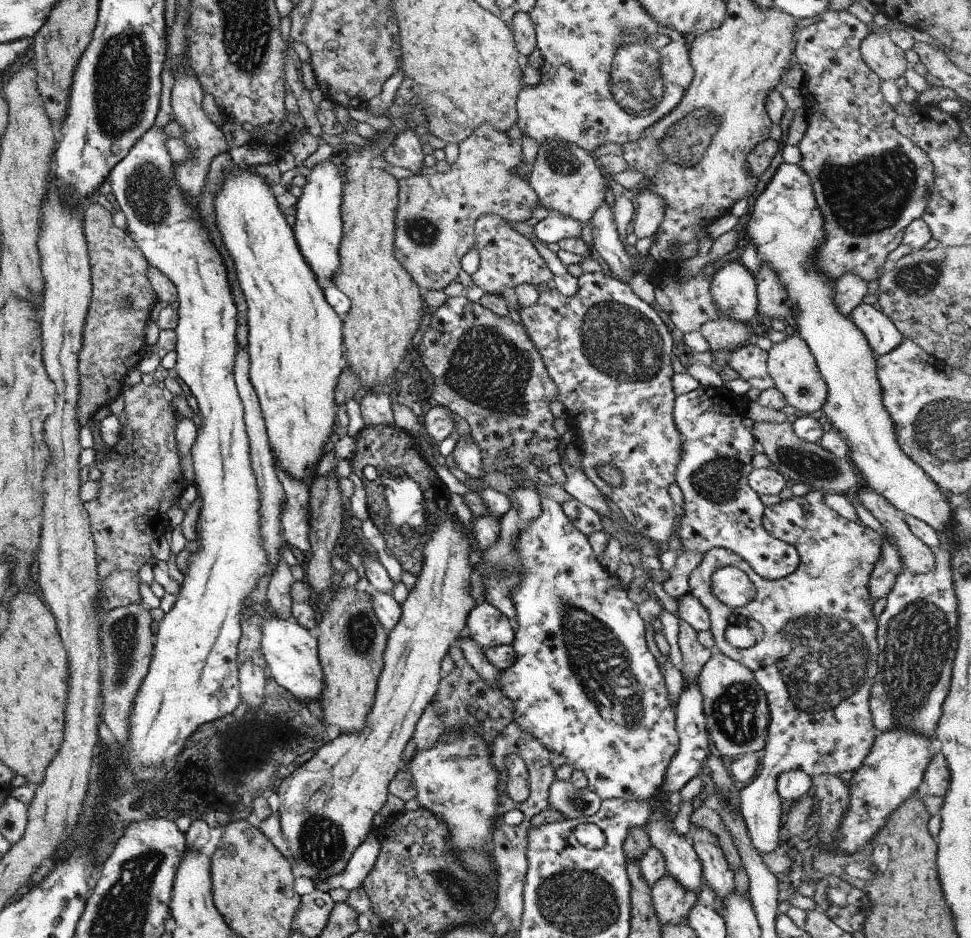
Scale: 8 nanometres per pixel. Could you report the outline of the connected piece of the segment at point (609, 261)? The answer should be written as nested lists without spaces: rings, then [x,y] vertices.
[[[606,200],[593,213],[589,222],[592,226],[592,247],[599,253],[609,272],[627,285],[634,272],[631,270],[630,256],[619,241],[613,211]]]

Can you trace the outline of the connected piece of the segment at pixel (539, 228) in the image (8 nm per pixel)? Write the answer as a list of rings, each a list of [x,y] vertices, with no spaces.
[[[547,216],[540,221],[533,222],[534,236],[545,244],[557,243],[565,238],[580,236],[582,225],[569,217]]]

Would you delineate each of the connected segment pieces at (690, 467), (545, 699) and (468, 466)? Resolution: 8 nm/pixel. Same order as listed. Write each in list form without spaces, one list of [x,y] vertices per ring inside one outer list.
[[[699,385],[692,391],[688,393],[684,393],[674,398],[674,403],[672,406],[672,419],[677,432],[680,434],[680,442],[681,442],[681,452],[679,457],[679,462],[676,466],[676,471],[674,474],[674,482],[678,485],[679,490],[681,491],[681,496],[683,503],[680,506],[683,509],[683,515],[679,516],[677,519],[677,528],[675,530],[677,534],[677,540],[683,546],[683,550],[685,551],[697,551],[701,555],[705,554],[708,550],[715,546],[723,546],[727,550],[731,550],[736,555],[739,555],[741,558],[744,558],[749,566],[761,577],[767,580],[777,580],[791,574],[797,565],[799,564],[798,554],[795,550],[794,546],[791,546],[789,543],[785,541],[780,541],[779,539],[773,538],[761,525],[762,516],[764,513],[764,506],[759,501],[759,497],[757,497],[757,493],[748,485],[747,475],[751,472],[751,457],[754,455],[753,451],[753,442],[755,441],[754,436],[750,433],[743,424],[741,424],[741,417],[745,417],[746,410],[746,400],[743,400],[741,396],[737,396],[729,390],[725,389],[725,387],[721,388],[712,388],[712,387],[704,387],[703,385]]]
[[[545,494],[538,495],[538,499],[539,510],[541,510],[539,516],[533,518],[529,526],[517,534],[515,552],[519,554],[521,582],[511,592],[516,625],[513,627],[513,641],[510,645],[515,658],[509,668],[499,669],[497,690],[503,694],[503,697],[509,698],[509,702],[513,704],[512,721],[515,721],[520,729],[535,735],[540,745],[552,756],[559,754],[565,756],[566,765],[571,766],[572,770],[577,769],[583,772],[588,780],[587,788],[601,800],[623,799],[653,803],[656,795],[662,790],[667,765],[677,752],[678,734],[674,727],[674,706],[669,703],[659,664],[647,649],[643,619],[637,613],[637,604],[627,598],[626,587],[619,583],[615,573],[609,574],[600,566],[599,558],[591,551],[586,536],[567,520],[560,504]]]
[[[470,433],[458,436],[451,456],[456,468],[467,474],[469,478],[481,479],[485,476],[479,446],[471,440]]]

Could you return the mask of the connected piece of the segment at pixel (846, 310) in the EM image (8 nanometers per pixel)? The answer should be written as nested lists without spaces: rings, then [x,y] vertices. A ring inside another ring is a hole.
[[[843,273],[835,280],[833,286],[834,303],[847,316],[861,303],[861,298],[868,294],[867,281],[855,273]]]

